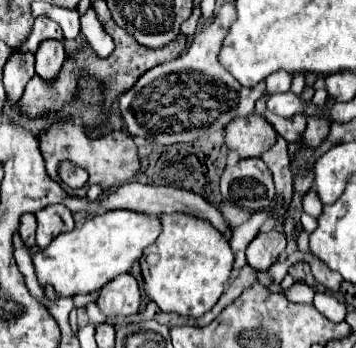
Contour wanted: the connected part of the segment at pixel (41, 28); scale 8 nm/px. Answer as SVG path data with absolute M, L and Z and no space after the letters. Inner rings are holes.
M47 16L35 18L33 32L31 32L31 36L23 42L21 52L31 52L31 54L35 54L35 50L39 48L39 44L41 44L43 40L63 40L63 32L61 32L59 24L55 24L55 22L49 20Z

